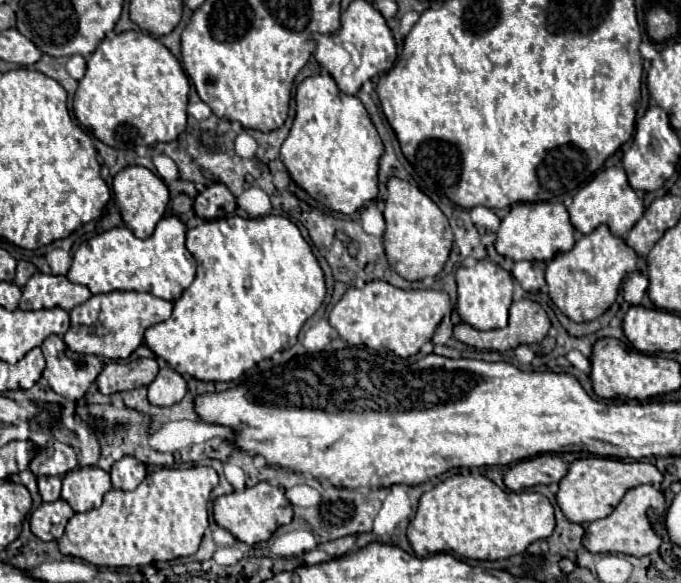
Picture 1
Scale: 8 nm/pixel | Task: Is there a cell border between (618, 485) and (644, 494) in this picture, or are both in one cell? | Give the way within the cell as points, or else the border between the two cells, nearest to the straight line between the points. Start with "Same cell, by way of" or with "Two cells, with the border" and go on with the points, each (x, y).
Two cells, with the border (585, 527), (589, 523), (597, 521), (597, 519), (608, 517), (629, 489), (644, 484), (661, 487)

